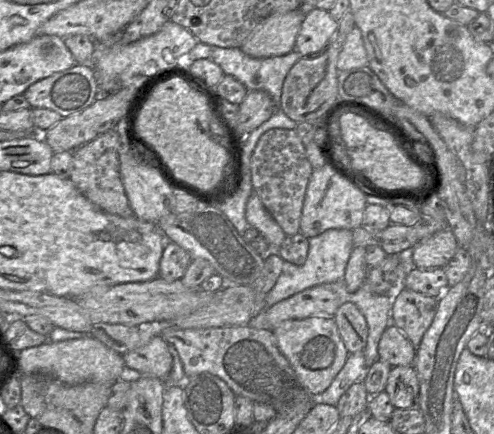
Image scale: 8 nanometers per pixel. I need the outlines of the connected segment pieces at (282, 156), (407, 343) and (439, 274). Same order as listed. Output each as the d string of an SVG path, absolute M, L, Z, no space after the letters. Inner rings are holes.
M273 128L258 140L251 158L253 191L285 233L299 233L302 206L312 166L295 129Z
M393 323L383 332L378 344L379 359L391 367L412 366L416 348L405 334Z
M413 268L405 277L404 286L410 290L439 298L449 288L442 268L421 270Z

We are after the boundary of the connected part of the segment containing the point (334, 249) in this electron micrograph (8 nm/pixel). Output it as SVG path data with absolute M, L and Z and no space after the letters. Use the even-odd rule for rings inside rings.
M329 229L318 236L310 238L307 258L303 265L297 266L287 261L283 262L280 276L273 288L265 296L265 308L271 307L277 302L307 288L342 282L353 249L353 236L350 230Z

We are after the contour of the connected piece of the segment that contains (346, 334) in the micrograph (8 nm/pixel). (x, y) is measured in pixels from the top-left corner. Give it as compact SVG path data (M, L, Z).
M345 301L334 315L339 334L349 354L363 351L369 328L364 315L351 301Z

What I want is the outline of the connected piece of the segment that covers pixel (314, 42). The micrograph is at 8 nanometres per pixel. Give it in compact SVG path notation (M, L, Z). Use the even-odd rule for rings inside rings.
M312 9L305 15L296 38L295 50L308 57L328 47L336 35L339 22L326 10Z

